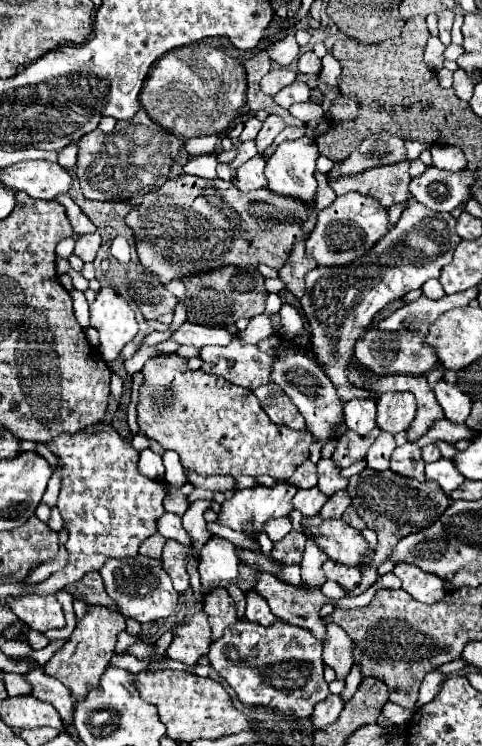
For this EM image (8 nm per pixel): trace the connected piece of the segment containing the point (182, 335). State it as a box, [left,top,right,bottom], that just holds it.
[170,323,232,347]

